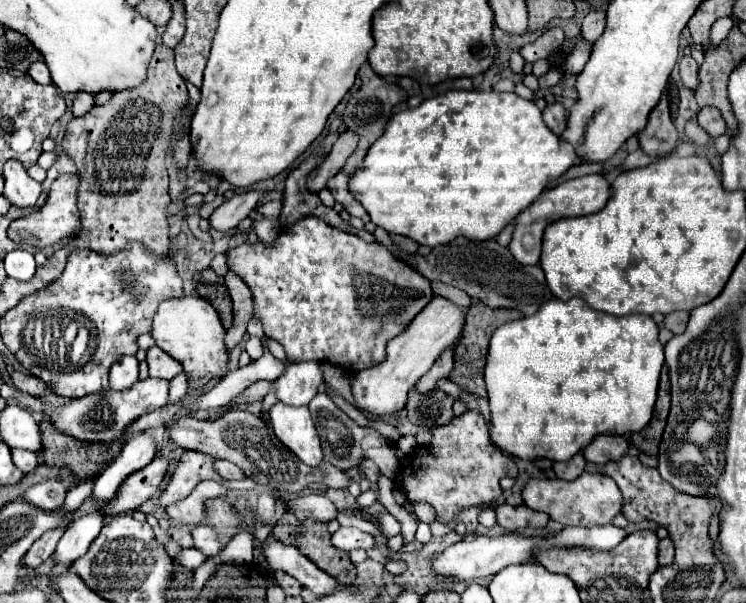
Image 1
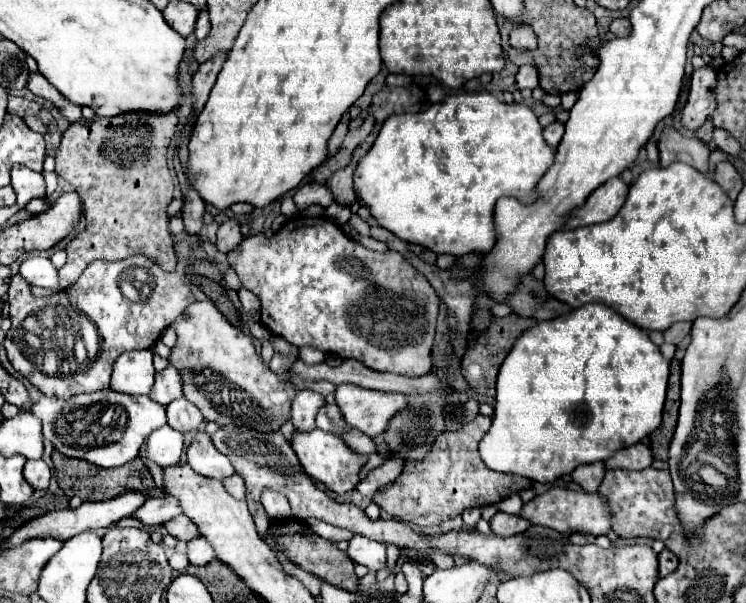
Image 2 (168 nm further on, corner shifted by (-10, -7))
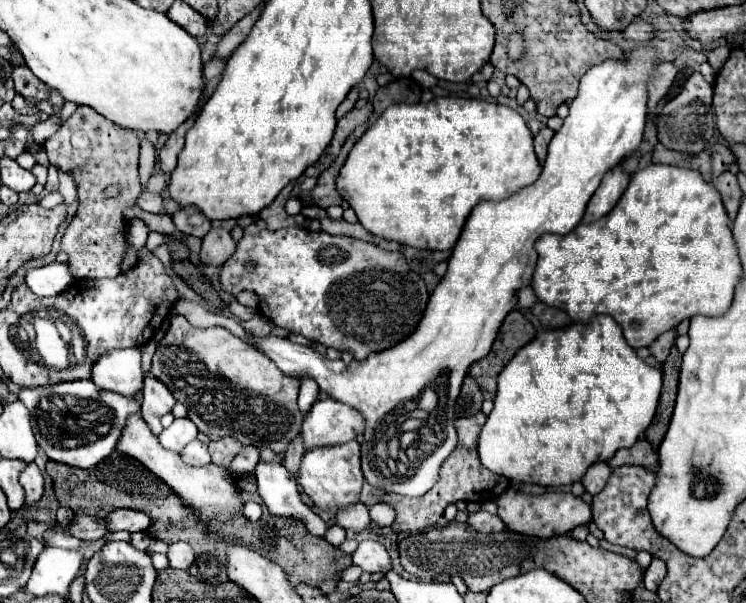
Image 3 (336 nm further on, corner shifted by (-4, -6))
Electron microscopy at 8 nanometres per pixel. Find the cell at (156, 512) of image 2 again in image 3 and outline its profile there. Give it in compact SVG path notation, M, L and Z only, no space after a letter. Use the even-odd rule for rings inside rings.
M117 509L107 515L109 531L147 531L151 525L151 517L143 511L133 509Z

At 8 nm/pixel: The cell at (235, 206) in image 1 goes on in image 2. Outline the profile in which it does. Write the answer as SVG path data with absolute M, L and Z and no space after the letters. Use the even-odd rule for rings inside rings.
M231 218L231 220L227 220L227 222L223 222L223 224L219 226L215 246L217 246L219 252L227 254L227 252L231 252L235 246L239 246L241 240L243 240L243 236L241 236L241 230L239 230L239 222L237 222L235 218Z

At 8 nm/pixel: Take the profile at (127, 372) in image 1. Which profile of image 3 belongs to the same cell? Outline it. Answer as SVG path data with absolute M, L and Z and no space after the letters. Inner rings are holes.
M113 349L93 365L91 381L105 391L123 393L125 397L137 397L143 389L141 349Z

